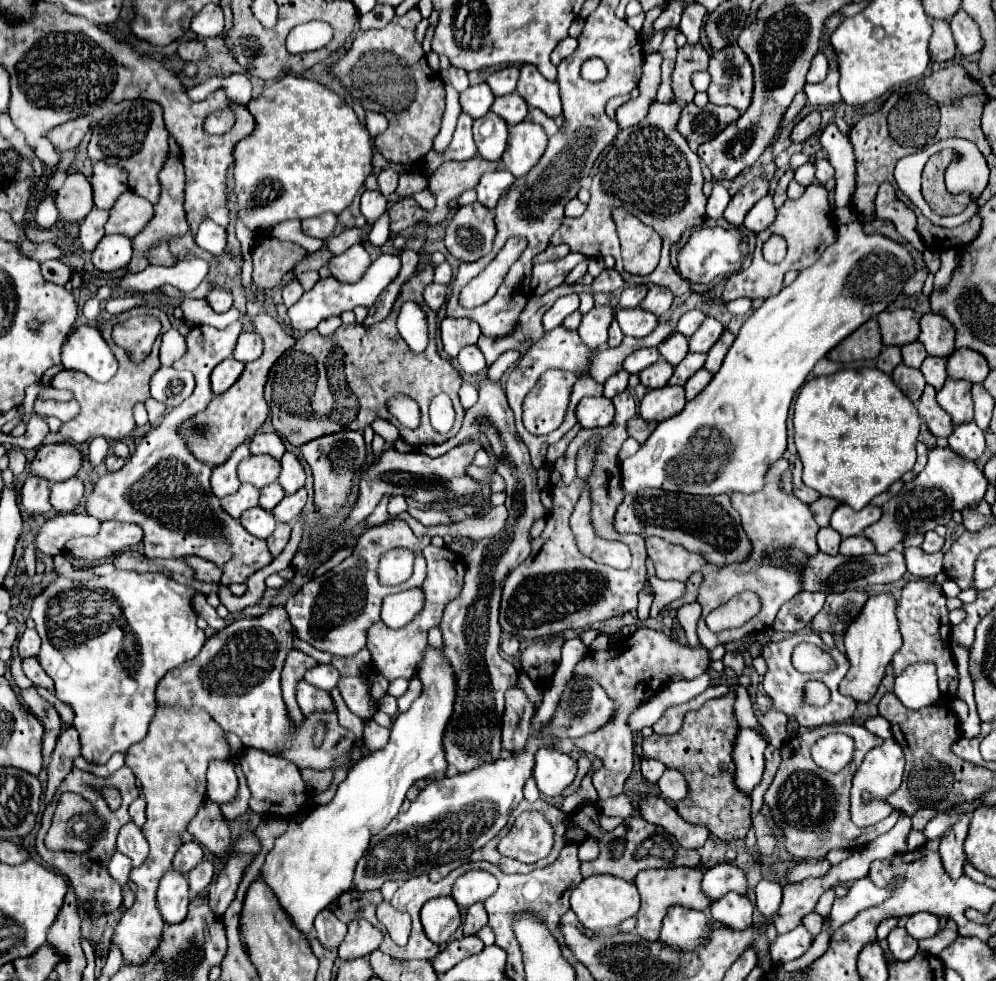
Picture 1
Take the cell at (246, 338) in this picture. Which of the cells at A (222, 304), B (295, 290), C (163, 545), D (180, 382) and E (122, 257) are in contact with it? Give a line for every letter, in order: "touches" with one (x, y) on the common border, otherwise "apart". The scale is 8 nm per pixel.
A: apart
B: apart
C: touches (236, 342)
D: apart
E: apart

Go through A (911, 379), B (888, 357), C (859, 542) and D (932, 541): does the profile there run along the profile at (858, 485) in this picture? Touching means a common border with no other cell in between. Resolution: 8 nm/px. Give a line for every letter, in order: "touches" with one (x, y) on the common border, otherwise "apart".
A: touches (902, 390)
B: touches (882, 371)
C: apart
D: apart

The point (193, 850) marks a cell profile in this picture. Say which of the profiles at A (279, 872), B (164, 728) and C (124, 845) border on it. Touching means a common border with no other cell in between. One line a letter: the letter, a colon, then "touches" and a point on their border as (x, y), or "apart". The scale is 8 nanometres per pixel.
A: apart
B: touches (175, 855)
C: apart

